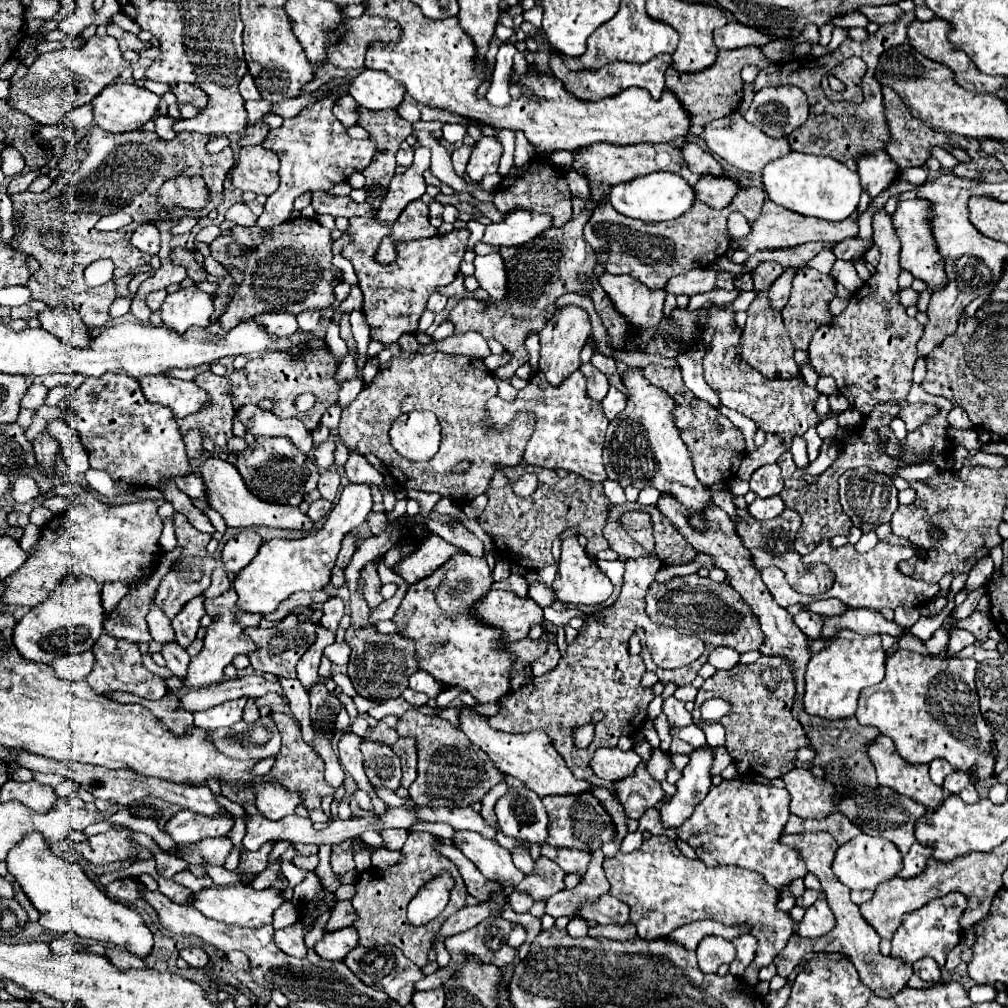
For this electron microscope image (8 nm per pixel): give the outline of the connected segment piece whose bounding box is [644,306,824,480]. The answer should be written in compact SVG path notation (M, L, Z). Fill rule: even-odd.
M712 306L708 318L704 322L698 320L696 310L688 308L674 308L670 316L662 316L658 330L654 332L650 344L646 346L646 354L658 354L664 358L678 358L692 350L692 344L704 344L704 376L706 382L720 394L724 406L742 412L744 416L752 418L758 428L766 432L766 442L756 452L748 452L738 468L738 478L750 480L750 474L764 464L776 462L778 456L790 450L792 438L802 436L808 428L820 424L820 418L814 410L814 400L818 392L796 376L792 380L768 380L766 376L758 374L756 368L746 364L740 358L740 336L742 328L734 322L734 310L728 306Z

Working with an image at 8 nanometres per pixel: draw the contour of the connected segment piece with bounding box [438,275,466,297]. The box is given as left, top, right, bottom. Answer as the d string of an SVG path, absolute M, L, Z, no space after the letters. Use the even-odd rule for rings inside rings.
M461 275L457 276L455 280L452 283L450 283L448 286L438 288L438 292L448 297L452 297L457 294L462 294L466 292L466 288L464 288L463 276Z

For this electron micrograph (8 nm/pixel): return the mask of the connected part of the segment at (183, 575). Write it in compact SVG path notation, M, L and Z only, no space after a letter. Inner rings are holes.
M186 546L182 554L174 560L170 572L162 578L158 594L154 598L156 606L174 618L186 600L200 596L210 586L210 576L216 568L216 560L208 556L204 546Z

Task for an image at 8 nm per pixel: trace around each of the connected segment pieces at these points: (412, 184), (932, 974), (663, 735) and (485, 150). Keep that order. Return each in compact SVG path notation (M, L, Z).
M418 146L414 150L414 162L408 168L406 174L396 174L392 182L388 184L388 192L382 200L382 206L378 210L378 220L384 224L394 224L402 210L424 196L426 182L422 178L422 172L430 168L430 154L424 154L424 146Z
M922 958L914 964L914 972L922 978L922 980L932 980L938 982L940 980L940 968L938 964L934 964L934 960L930 958Z
M664 712L654 720L654 726L656 726L656 732L658 732L660 740L662 740L660 750L664 750L664 752L666 752L666 750L670 748L672 738L670 738L670 724L668 724L668 718L666 718L666 714L664 714Z
M484 136L480 142L476 142L476 148L470 156L470 162L466 166L466 176L472 184L482 182L486 174L498 172L498 162L502 158L502 144L498 138Z

